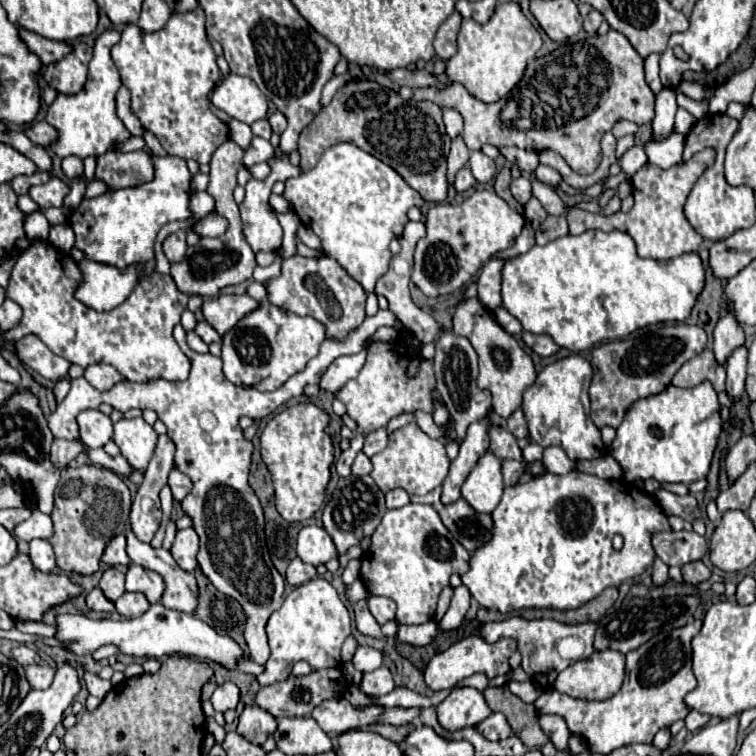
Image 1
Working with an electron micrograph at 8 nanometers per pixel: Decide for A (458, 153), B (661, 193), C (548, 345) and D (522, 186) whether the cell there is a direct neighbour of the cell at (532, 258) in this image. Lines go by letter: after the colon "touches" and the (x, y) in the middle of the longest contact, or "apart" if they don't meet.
A: apart
B: touches (633, 241)
C: touches (544, 333)
D: apart

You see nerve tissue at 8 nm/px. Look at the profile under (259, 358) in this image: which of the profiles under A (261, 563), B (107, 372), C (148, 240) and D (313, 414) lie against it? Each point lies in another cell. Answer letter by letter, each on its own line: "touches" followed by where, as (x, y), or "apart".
A: touches (276, 387)
B: apart
C: apart
D: apart

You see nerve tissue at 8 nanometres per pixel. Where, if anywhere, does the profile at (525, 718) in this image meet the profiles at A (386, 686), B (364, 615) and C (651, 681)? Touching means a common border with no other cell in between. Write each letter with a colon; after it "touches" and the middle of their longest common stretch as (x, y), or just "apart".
A: apart
B: apart
C: touches (536, 708)

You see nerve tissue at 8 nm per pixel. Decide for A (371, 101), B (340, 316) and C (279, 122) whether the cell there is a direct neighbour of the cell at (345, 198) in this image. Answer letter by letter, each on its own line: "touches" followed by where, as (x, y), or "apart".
A: touches (377, 159)
B: touches (345, 271)
C: apart

